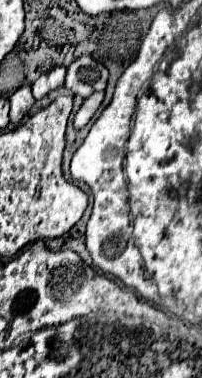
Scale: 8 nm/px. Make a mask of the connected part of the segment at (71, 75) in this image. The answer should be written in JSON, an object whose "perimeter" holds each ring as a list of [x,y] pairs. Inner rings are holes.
{"perimeter":[[[81,55],[67,67],[65,87],[83,99],[107,87],[107,67],[89,55]]]}

